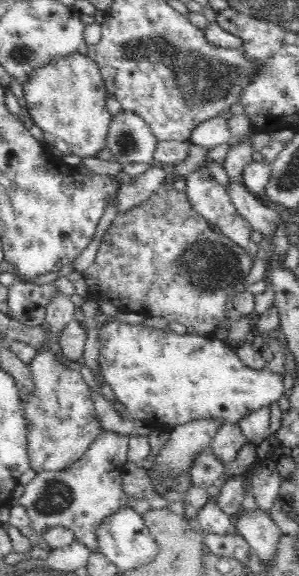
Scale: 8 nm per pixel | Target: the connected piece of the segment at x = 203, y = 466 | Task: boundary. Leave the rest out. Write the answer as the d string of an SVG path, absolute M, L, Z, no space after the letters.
M207 448L199 454L195 464L191 466L191 472L189 472L191 484L203 485L207 489L208 497L219 496L223 482L225 482L224 476L222 476L225 465L213 456L210 448Z

